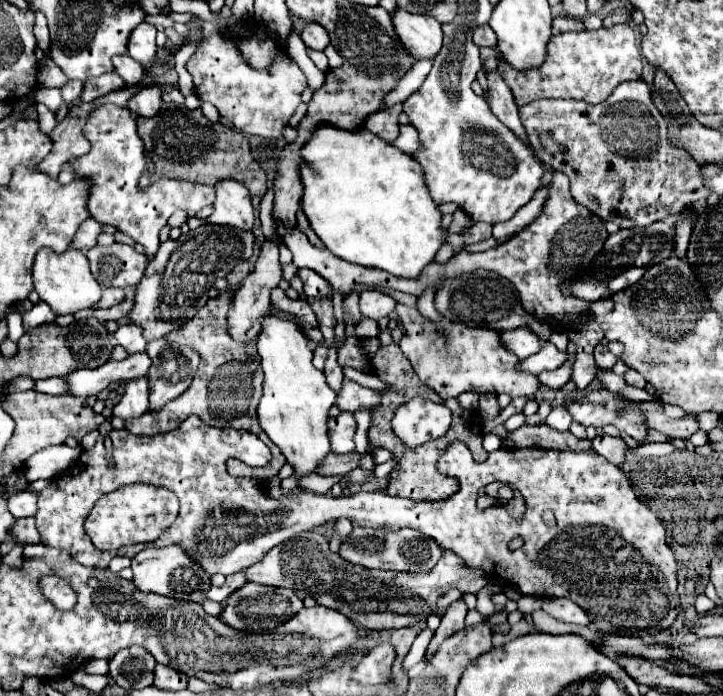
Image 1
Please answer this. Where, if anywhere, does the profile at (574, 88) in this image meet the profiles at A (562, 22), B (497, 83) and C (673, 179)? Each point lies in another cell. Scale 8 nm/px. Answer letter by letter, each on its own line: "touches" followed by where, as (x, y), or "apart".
A: touches (567, 32)
B: touches (508, 87)
C: touches (580, 99)

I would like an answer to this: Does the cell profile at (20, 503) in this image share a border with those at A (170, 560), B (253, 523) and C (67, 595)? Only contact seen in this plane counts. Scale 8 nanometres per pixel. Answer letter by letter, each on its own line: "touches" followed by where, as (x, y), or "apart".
A: apart
B: touches (36, 504)
C: apart

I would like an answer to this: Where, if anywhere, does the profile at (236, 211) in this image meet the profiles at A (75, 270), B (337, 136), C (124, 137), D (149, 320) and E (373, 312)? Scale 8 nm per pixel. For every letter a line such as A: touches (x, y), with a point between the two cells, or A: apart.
A: apart
B: apart
C: touches (214, 194)
D: touches (228, 226)
E: apart

